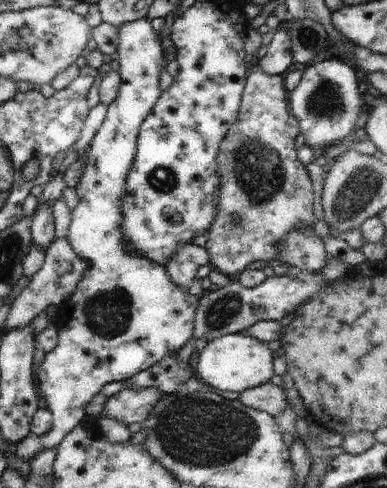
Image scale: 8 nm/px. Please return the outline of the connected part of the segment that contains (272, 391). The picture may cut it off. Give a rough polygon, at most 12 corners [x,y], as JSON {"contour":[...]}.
{"contour":[[276,380],[245,390],[246,406],[280,416],[287,405]]}

